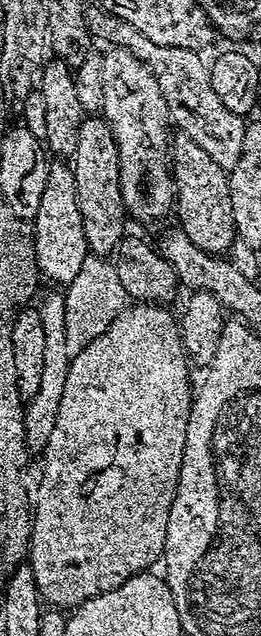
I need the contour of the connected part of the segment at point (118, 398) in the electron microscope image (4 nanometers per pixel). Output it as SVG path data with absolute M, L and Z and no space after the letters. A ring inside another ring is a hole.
M135 303L128 306L126 309L120 311L119 315L112 320L111 324L107 326L105 331L99 337L91 340L89 345L78 348L70 356L67 365L67 376L65 377L65 393L61 393L61 405L57 409L55 416L57 421L53 424L53 434L49 437L49 445L45 445L45 449L41 453L43 459L43 472L39 475L39 492L33 495L33 514L31 515L31 539L29 552L29 565L33 569L33 577L39 586L39 598L44 604L50 605L55 609L74 609L80 607L87 599L92 599L98 595L102 595L105 591L112 591L117 589L125 581L129 581L135 575L142 575L148 569L160 562L163 557L163 546L165 545L165 529L169 525L169 509L173 505L173 497L177 489L177 481L181 473L181 461L183 460L183 450L185 449L185 437L187 436L187 426L189 425L189 413L191 412L191 400L193 398L193 383L191 387L191 375L187 372L189 368L189 361L186 353L183 351L183 342L179 336L179 324L176 316L170 315L167 312L168 308L163 305L156 305L154 303Z

